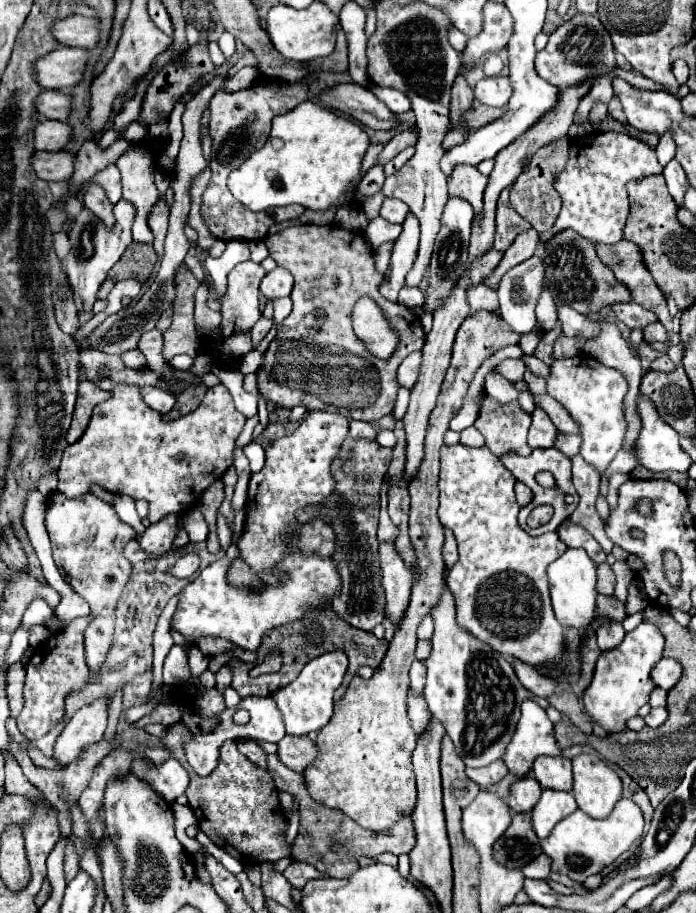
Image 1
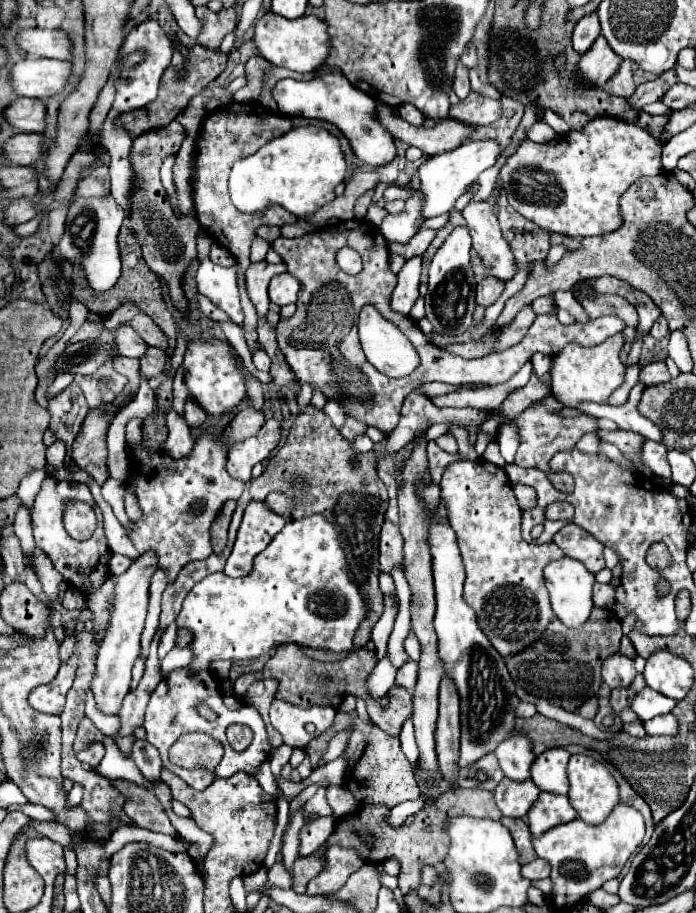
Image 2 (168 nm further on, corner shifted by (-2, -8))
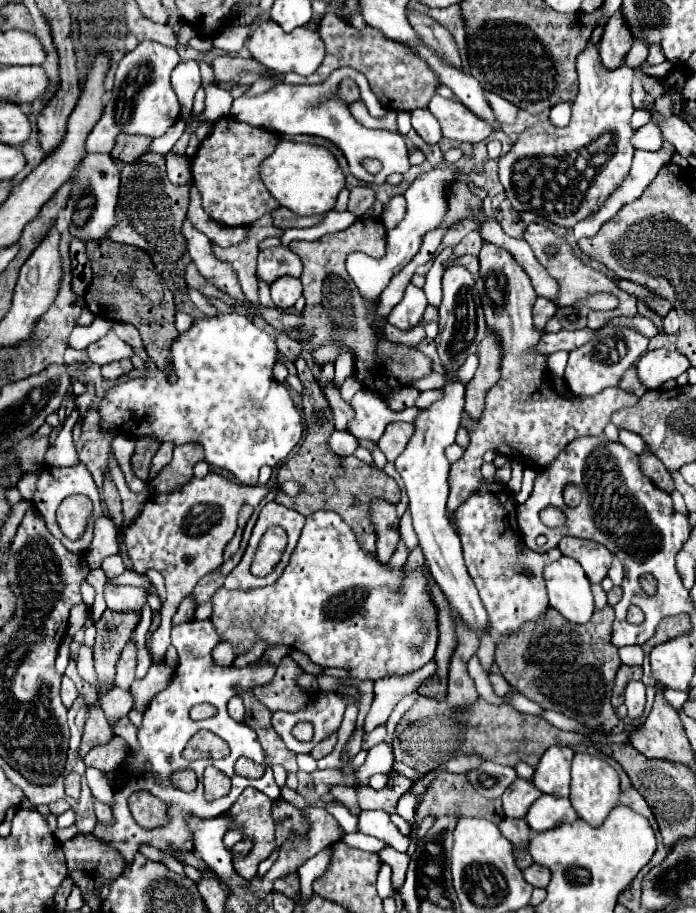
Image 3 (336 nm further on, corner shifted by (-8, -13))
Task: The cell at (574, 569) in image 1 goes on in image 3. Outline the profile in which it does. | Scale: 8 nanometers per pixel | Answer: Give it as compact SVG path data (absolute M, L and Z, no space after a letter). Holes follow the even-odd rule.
M560 556L556 562L546 564L544 582L550 606L556 608L566 620L576 624L586 624L590 620L594 614L590 582L576 560Z

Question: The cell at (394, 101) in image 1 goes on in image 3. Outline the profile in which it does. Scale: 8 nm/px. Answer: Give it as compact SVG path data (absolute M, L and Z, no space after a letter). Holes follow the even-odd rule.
M428 108L422 110L414 110L412 112L412 128L420 134L420 138L426 144L438 144L442 140L442 130L438 120L432 116L432 112Z

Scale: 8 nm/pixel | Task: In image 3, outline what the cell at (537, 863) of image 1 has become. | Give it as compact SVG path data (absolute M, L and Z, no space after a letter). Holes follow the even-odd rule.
M530 864L528 868L522 870L522 874L524 874L526 882L532 884L532 886L536 886L536 888L546 888L548 882L550 882L550 872L548 872L548 868L544 868L544 866L540 866L540 864Z

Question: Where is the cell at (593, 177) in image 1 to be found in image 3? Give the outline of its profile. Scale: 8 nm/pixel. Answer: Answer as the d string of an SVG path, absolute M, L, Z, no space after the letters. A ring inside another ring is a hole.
M588 44L588 48L580 54L576 68L580 90L572 104L570 124L564 128L556 128L554 124L550 124L550 120L538 122L518 136L516 144L508 154L498 158L500 182L510 204L516 210L530 210L538 216L546 216L546 220L564 228L572 228L578 220L596 212L596 208L604 204L604 200L614 192L616 186L620 186L620 180L624 180L624 176L628 174L634 154L634 148L630 144L634 136L634 130L630 128L630 116L634 114L634 106L630 100L634 70L626 64L618 70L606 70L600 62L598 48L592 44Z

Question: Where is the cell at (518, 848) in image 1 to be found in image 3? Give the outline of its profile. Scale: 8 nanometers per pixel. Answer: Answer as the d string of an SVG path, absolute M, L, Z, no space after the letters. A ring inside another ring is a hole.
M504 818L498 824L500 832L504 834L504 838L514 846L514 858L516 858L516 866L520 870L524 870L532 858L528 856L528 842L530 842L530 828L526 824L524 818Z

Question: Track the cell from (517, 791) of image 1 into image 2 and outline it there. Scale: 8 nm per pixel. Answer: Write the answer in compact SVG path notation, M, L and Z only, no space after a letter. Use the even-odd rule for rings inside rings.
M502 779L502 783L494 789L496 805L506 817L522 819L530 811L530 807L536 803L540 795L540 789L528 779L522 783L514 783L510 779Z

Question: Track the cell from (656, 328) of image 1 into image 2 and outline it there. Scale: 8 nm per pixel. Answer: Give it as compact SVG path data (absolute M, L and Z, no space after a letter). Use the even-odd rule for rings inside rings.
M660 315L660 317L656 319L656 323L652 325L652 329L650 329L650 335L652 335L654 339L664 339L668 333L670 333L668 323L666 323L666 319Z

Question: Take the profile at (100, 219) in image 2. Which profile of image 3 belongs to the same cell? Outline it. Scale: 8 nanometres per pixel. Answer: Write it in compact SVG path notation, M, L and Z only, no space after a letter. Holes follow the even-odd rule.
M86 152L84 160L74 168L72 176L72 192L68 198L68 206L64 208L64 218L70 224L70 234L88 242L100 240L106 232L116 224L116 202L120 188L120 170L110 154Z

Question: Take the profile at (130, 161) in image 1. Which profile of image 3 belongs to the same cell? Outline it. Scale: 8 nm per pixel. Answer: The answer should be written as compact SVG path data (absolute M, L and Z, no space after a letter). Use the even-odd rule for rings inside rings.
M150 40L140 42L132 52L128 52L118 62L118 68L114 74L112 98L104 106L102 118L96 122L96 126L88 134L88 140L86 140L88 152L110 152L116 144L118 134L122 132L130 134L136 124L134 120L136 116L130 110L162 110L162 114L168 114L168 128L176 124L176 120L180 118L180 102L178 102L176 92L170 86L170 74L178 62L180 62L180 56L176 48L168 48ZM160 94L166 94L166 102L162 100Z

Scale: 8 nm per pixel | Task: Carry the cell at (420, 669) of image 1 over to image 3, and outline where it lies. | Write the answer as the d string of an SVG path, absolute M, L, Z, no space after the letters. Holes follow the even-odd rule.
M402 794L400 802L396 806L396 814L402 816L410 824L410 830L414 828L414 802L416 802L414 794Z

